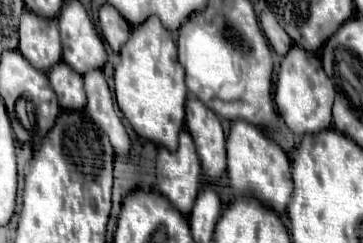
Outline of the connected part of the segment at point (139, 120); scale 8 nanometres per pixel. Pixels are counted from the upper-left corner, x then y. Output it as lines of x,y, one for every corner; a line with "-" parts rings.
149,17
145,25
133,27
125,49
121,49
121,61
115,67
115,97
119,109
139,137
169,151
177,149
177,137
185,125
187,87
177,61
177,45
157,17

